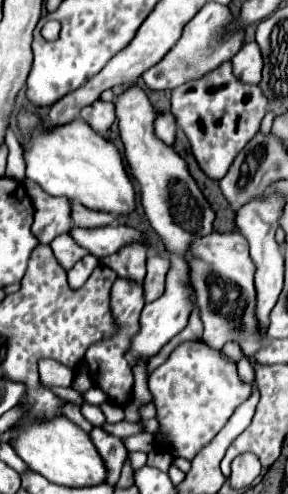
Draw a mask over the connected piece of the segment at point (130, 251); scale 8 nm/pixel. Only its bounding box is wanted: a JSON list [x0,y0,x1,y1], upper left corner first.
[101,244,147,286]

